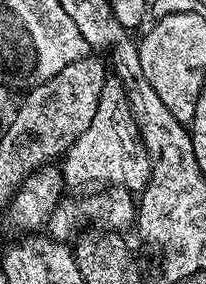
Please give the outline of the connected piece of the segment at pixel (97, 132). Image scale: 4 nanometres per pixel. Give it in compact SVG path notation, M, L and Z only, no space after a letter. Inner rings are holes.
M108 78L103 84L96 114L76 142L66 151L61 163L63 182L67 189L82 188L85 184L124 187L138 194L150 179L150 156L140 139L140 133L132 123L132 108L128 103L126 87L116 78Z

